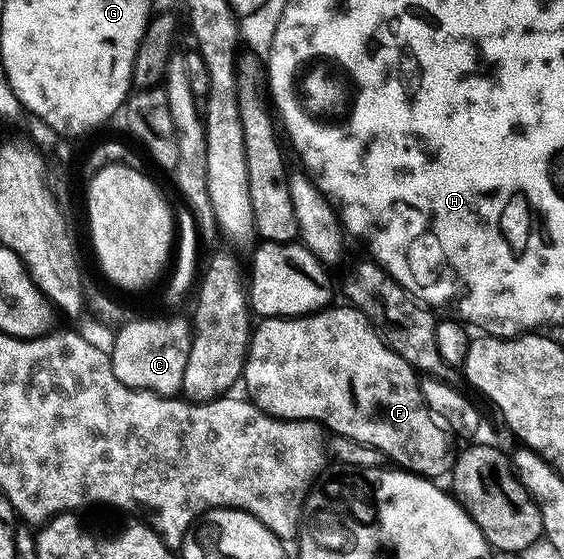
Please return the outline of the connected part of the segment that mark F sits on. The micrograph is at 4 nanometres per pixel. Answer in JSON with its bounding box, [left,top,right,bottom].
[243,305,455,480]

